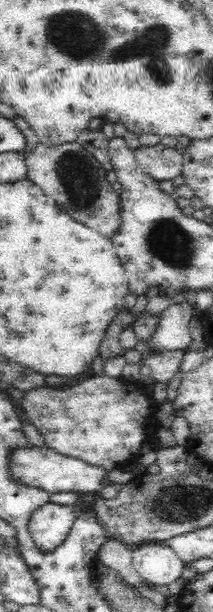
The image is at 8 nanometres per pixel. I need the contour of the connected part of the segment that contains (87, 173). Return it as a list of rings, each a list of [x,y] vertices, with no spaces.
[[[76,140],[57,147],[45,147],[39,143],[24,157],[28,168],[27,178],[45,195],[53,198],[69,217],[103,236],[113,236],[121,224],[119,195],[113,191],[112,184],[105,178],[106,170],[103,165],[86,152]]]

